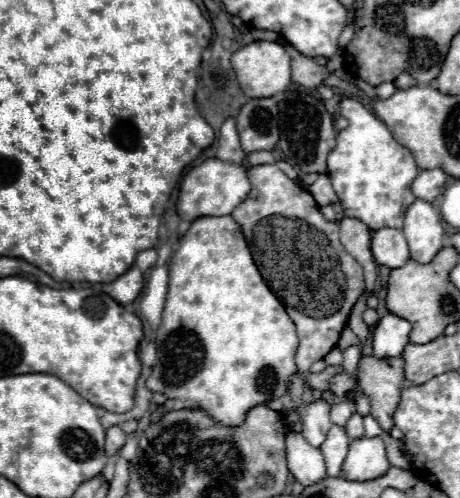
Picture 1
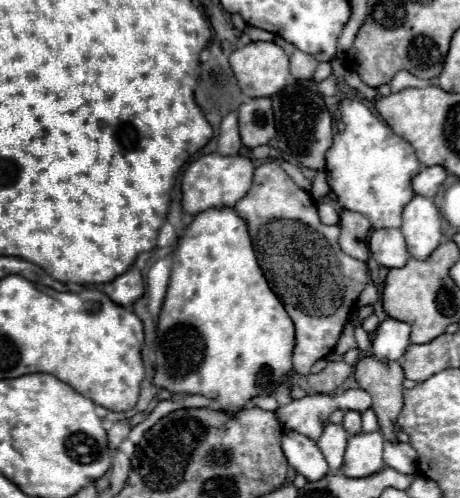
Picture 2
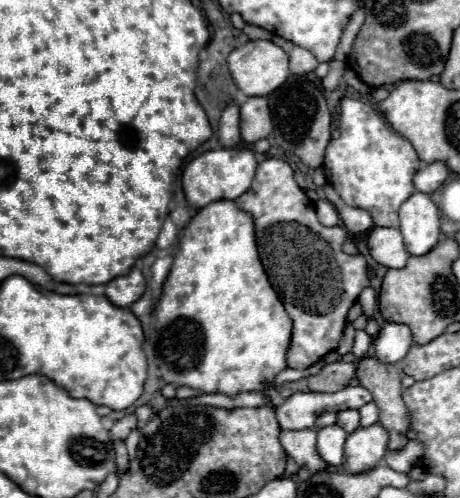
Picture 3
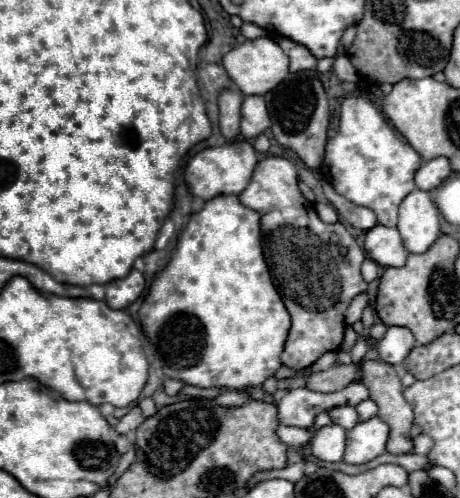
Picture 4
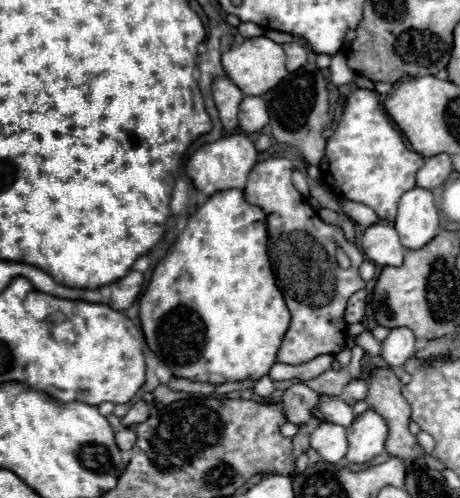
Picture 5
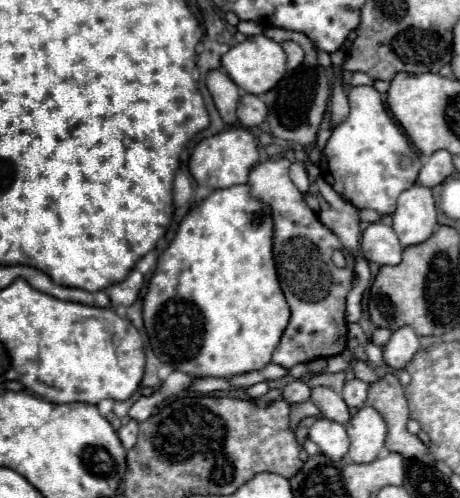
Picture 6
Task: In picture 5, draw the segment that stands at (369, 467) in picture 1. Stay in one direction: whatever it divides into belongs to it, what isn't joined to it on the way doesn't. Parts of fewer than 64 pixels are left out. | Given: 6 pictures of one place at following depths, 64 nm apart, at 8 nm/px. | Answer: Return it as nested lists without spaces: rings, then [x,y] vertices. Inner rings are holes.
[[[366,410],[356,416],[348,426],[348,454],[346,460],[354,464],[364,464],[384,452],[384,442],[388,436],[388,426],[380,414]]]

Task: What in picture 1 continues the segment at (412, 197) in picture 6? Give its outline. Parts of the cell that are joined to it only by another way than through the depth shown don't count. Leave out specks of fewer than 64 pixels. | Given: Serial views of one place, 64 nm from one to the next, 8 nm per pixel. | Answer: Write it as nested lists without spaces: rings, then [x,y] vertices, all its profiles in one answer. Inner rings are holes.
[[[414,200],[404,214],[404,236],[408,240],[410,258],[416,262],[430,262],[442,248],[444,228],[438,208],[426,200]]]

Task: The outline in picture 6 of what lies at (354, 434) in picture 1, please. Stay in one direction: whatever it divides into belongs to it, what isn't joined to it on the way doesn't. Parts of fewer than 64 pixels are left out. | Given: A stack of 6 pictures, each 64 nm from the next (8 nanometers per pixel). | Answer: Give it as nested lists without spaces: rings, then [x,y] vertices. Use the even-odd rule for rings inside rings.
[[[314,386],[312,394],[310,394],[310,400],[320,408],[320,412],[322,412],[324,418],[330,418],[330,420],[336,420],[336,422],[342,422],[342,424],[346,424],[350,420],[346,402],[332,388]]]

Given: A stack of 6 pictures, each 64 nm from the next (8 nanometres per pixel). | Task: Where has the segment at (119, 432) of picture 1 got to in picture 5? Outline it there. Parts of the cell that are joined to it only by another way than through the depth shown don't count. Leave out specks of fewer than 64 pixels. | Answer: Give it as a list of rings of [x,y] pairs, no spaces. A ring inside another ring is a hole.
[[[138,400],[130,410],[128,414],[122,418],[122,426],[136,426],[144,420],[148,420],[150,416],[150,406],[144,402],[144,400]]]

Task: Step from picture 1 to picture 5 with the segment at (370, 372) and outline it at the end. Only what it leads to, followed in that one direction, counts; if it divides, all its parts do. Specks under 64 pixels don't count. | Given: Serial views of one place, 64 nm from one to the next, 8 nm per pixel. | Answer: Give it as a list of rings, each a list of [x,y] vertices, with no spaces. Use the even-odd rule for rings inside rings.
[[[380,368],[374,376],[370,376],[368,380],[368,398],[366,402],[386,420],[388,424],[388,440],[386,440],[386,452],[390,452],[392,456],[402,458],[406,464],[418,462],[424,452],[416,442],[416,436],[410,434],[408,430],[408,422],[410,422],[410,404],[404,400],[402,396],[402,388],[400,388],[400,380],[396,378],[396,374],[392,370]]]

